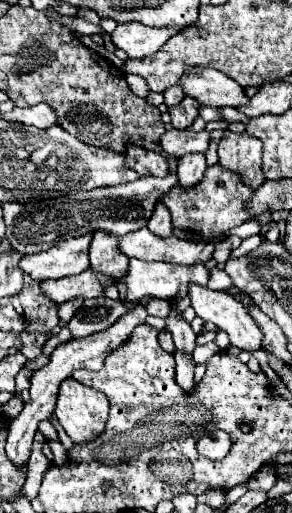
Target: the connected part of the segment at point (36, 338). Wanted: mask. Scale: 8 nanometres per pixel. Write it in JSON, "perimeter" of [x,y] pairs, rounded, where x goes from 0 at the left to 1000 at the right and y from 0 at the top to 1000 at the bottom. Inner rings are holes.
{"perimeter":[[[79,647],[72,659],[79,659],[72,690],[79,690],[92,702],[120,702],[120,698],[140,690],[147,671],[161,667],[168,651],[92,651],[92,647]]]}

